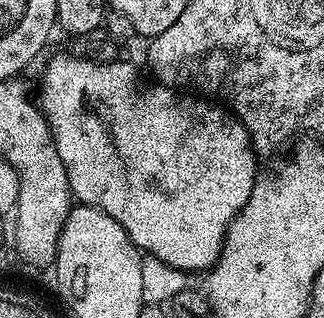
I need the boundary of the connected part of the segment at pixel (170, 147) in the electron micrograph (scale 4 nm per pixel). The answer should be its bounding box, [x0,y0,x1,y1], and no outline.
[37,54,257,272]

